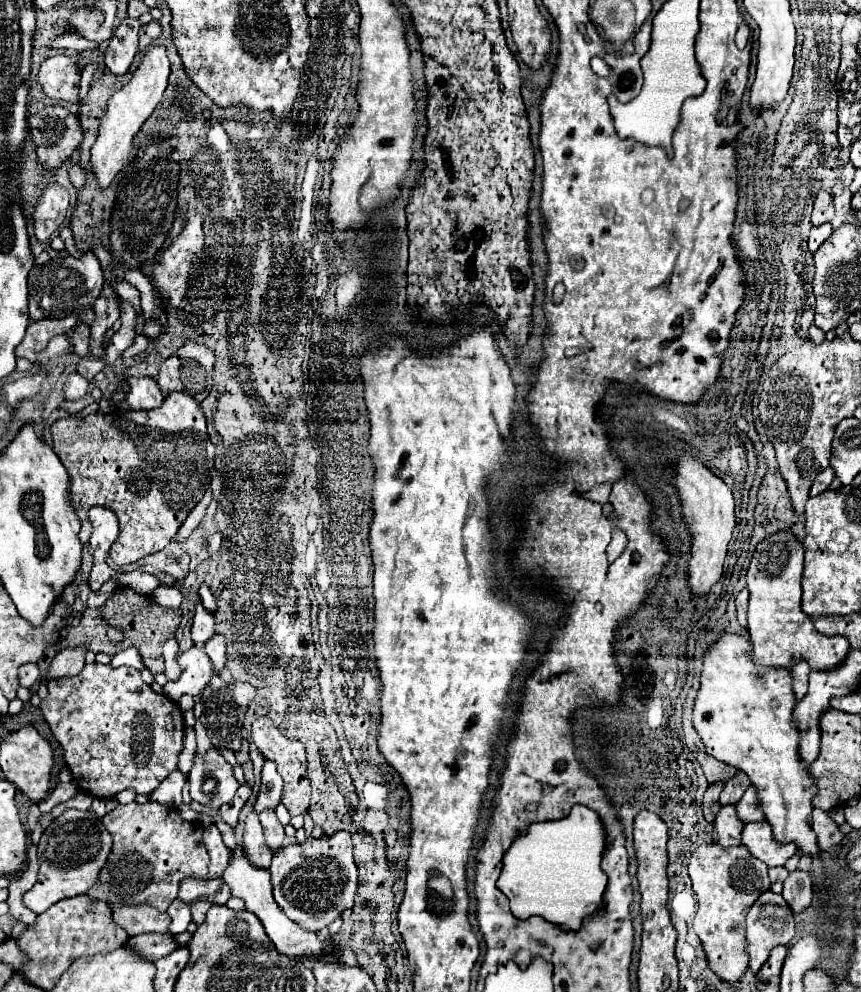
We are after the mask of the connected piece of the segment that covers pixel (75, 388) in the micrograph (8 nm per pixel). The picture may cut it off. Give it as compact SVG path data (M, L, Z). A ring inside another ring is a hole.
M77 372L67 376L67 380L63 384L63 396L65 396L67 402L81 400L87 392L89 392L89 382L83 376L79 376Z

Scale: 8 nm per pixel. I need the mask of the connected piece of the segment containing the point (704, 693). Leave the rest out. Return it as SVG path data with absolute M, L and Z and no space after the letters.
M721 632L719 640L703 654L701 686L693 704L693 728L707 752L739 770L755 784L761 808L779 842L795 842L803 854L813 856L811 876L821 884L823 864L819 862L817 838L811 830L811 798L815 784L809 768L799 760L799 736L793 730L791 714L795 694L789 670L759 670L751 658L751 644L743 634Z

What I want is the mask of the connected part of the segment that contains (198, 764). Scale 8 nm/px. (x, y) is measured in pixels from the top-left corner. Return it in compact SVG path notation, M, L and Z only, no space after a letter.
M209 750L203 758L195 756L195 764L189 772L189 784L191 798L207 808L221 808L231 802L239 788L231 764L217 750Z

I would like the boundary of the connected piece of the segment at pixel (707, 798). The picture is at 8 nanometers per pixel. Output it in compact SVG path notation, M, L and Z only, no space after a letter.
M715 782L715 784L711 784L705 790L705 796L703 796L703 814L705 814L707 822L713 822L717 812L721 810L721 804L719 804L719 792L721 790L723 790L723 782Z

